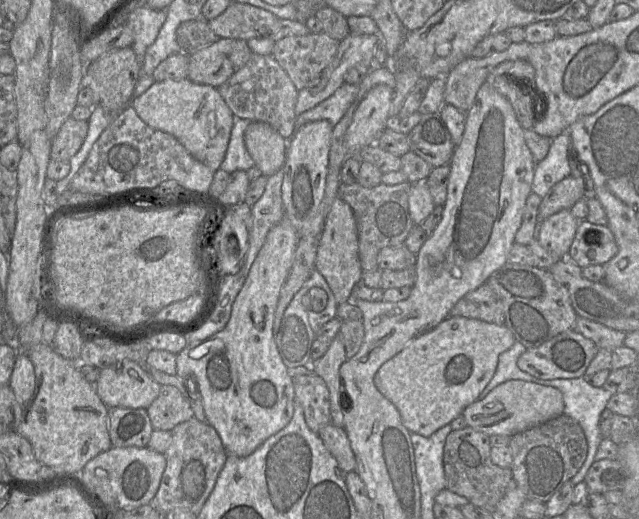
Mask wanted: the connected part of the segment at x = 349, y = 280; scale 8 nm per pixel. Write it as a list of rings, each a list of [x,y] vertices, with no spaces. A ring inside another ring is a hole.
[[[340,197],[336,198],[326,214],[319,236],[315,269],[325,278],[337,304],[347,302],[353,287],[359,282],[362,268],[358,252],[358,231],[351,207]]]

